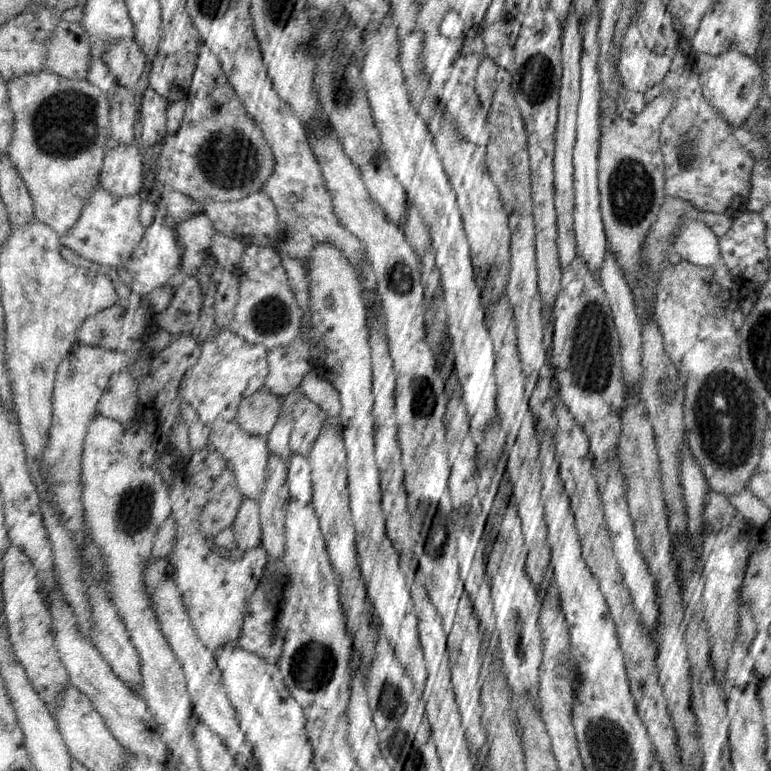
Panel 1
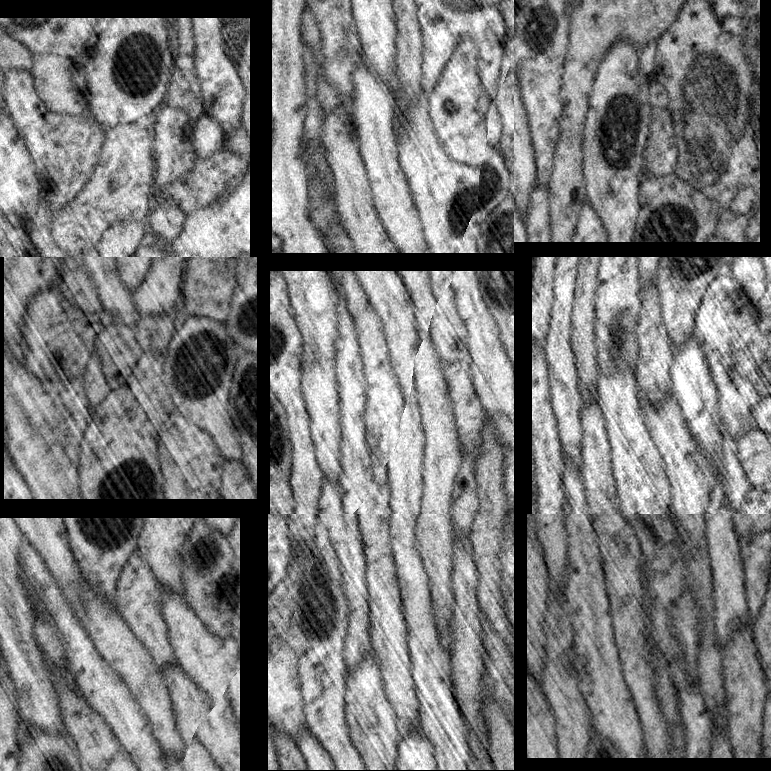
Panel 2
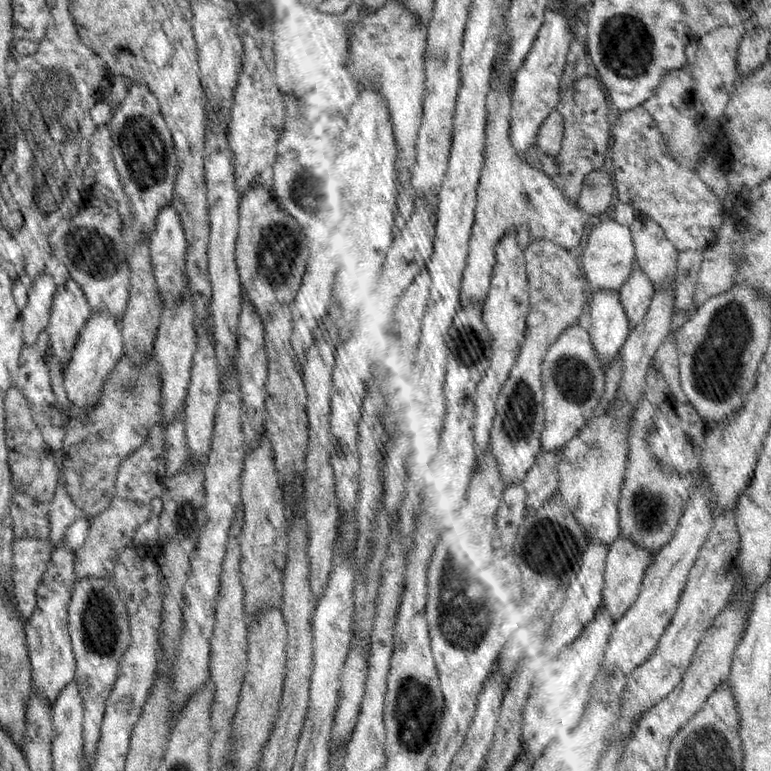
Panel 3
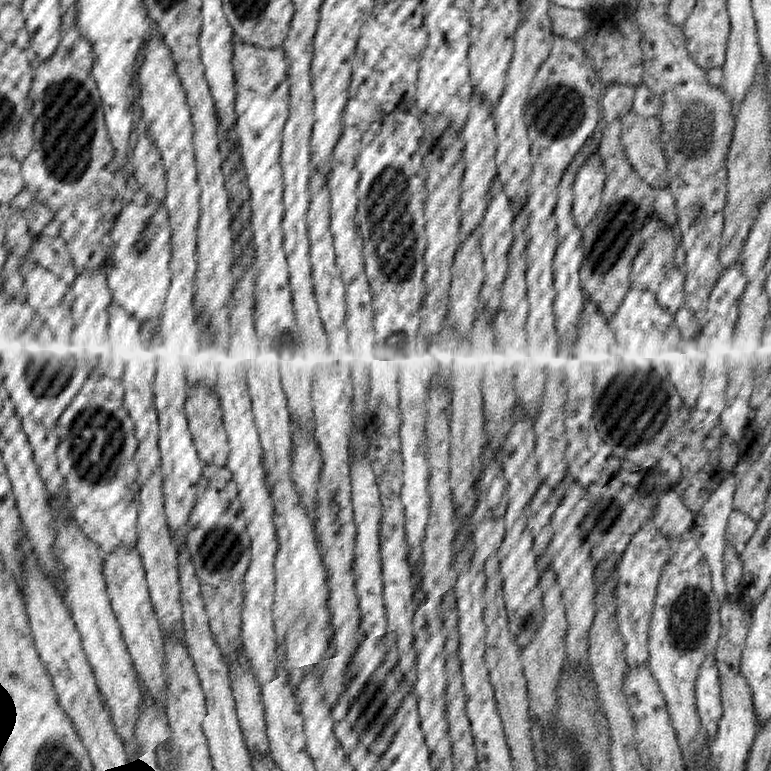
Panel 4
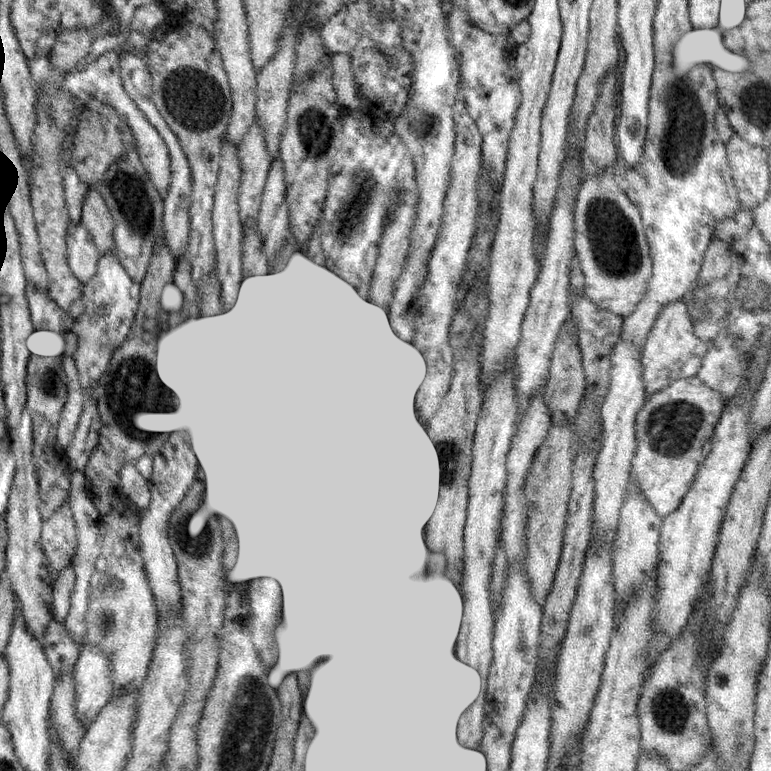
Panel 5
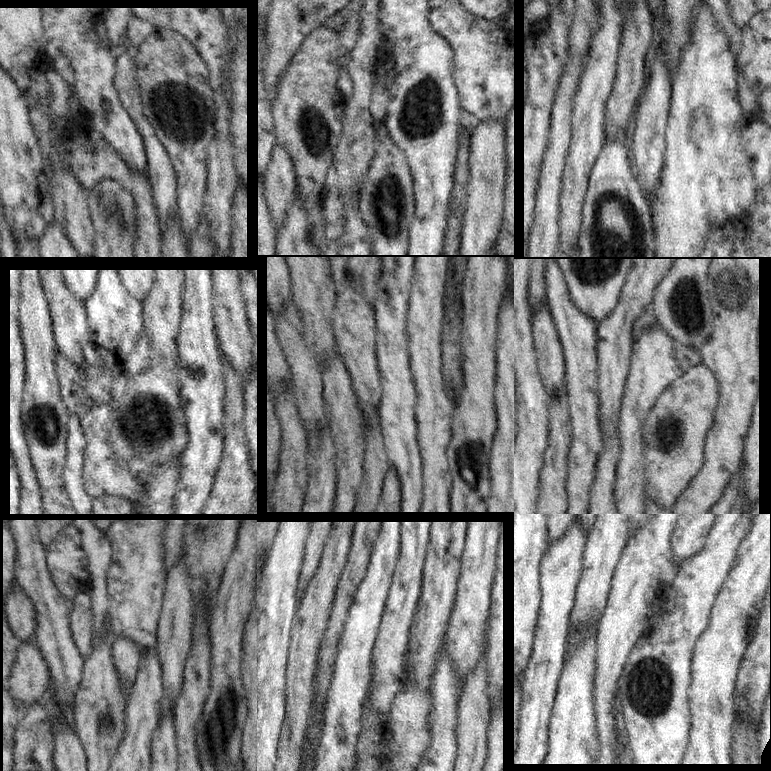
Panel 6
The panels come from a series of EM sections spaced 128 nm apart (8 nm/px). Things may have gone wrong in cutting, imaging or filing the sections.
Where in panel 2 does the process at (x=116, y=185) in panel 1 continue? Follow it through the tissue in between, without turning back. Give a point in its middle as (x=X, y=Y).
(x=121, y=241)

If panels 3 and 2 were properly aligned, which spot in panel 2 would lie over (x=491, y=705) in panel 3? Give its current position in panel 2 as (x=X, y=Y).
(x=291, y=702)

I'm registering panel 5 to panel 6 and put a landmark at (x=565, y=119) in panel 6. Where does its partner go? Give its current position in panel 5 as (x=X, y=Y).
(x=553, y=130)

